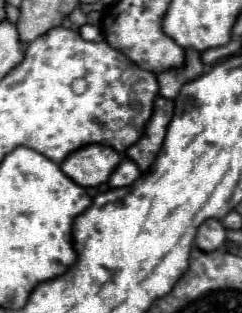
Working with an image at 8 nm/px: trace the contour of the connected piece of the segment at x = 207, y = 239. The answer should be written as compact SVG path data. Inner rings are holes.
M209 218L201 224L201 228L197 230L197 238L195 244L203 250L203 252L213 252L217 248L221 248L225 244L225 228L219 220Z

